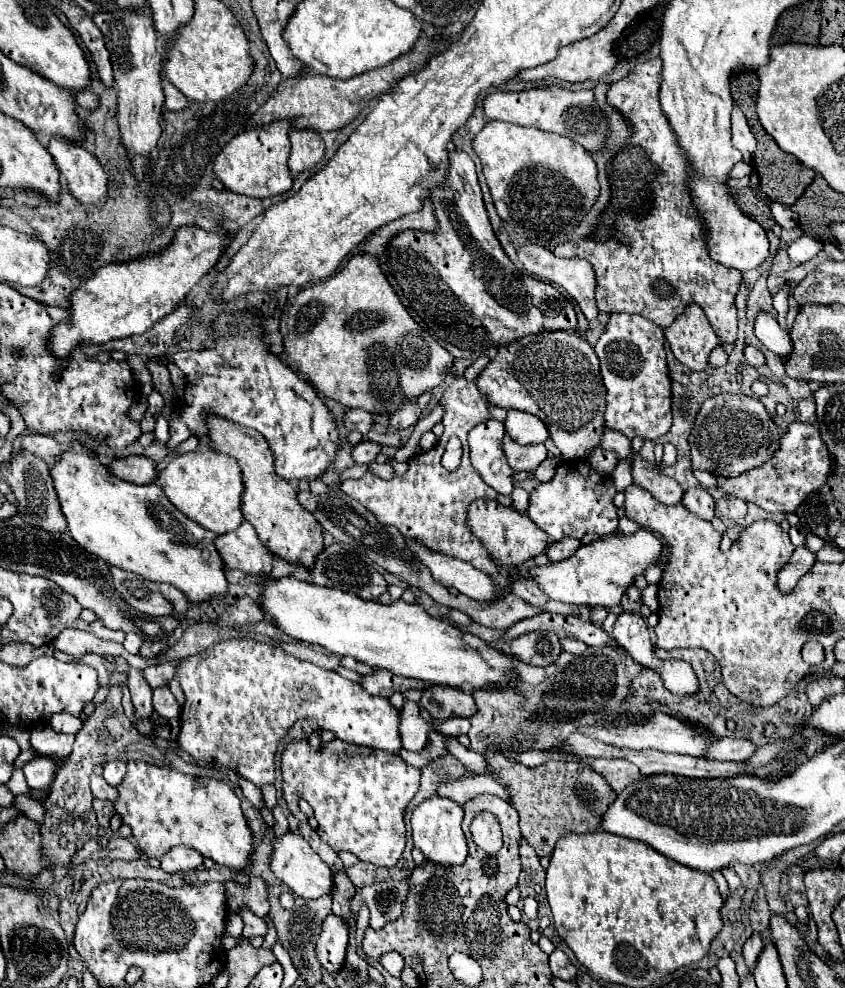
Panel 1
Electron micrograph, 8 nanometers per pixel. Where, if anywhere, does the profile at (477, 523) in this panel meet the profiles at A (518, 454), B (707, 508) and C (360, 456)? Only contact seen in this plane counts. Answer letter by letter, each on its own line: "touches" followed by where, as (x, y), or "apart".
A: apart
B: apart
C: apart

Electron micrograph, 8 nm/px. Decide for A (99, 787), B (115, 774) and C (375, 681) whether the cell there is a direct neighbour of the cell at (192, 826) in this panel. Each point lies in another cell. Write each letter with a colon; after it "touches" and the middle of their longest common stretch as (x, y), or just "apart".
A: touches (118, 795)
B: touches (124, 774)
C: apart

